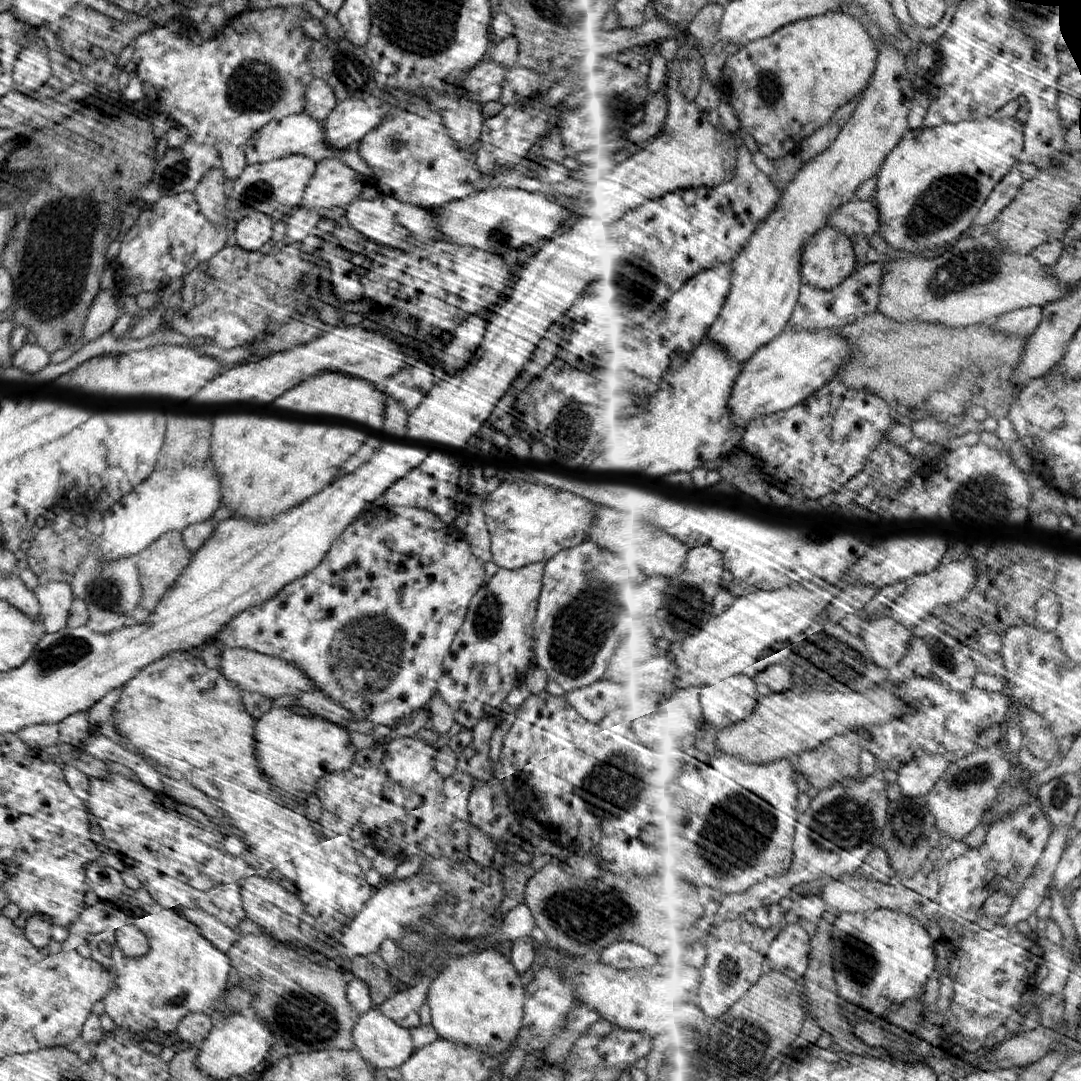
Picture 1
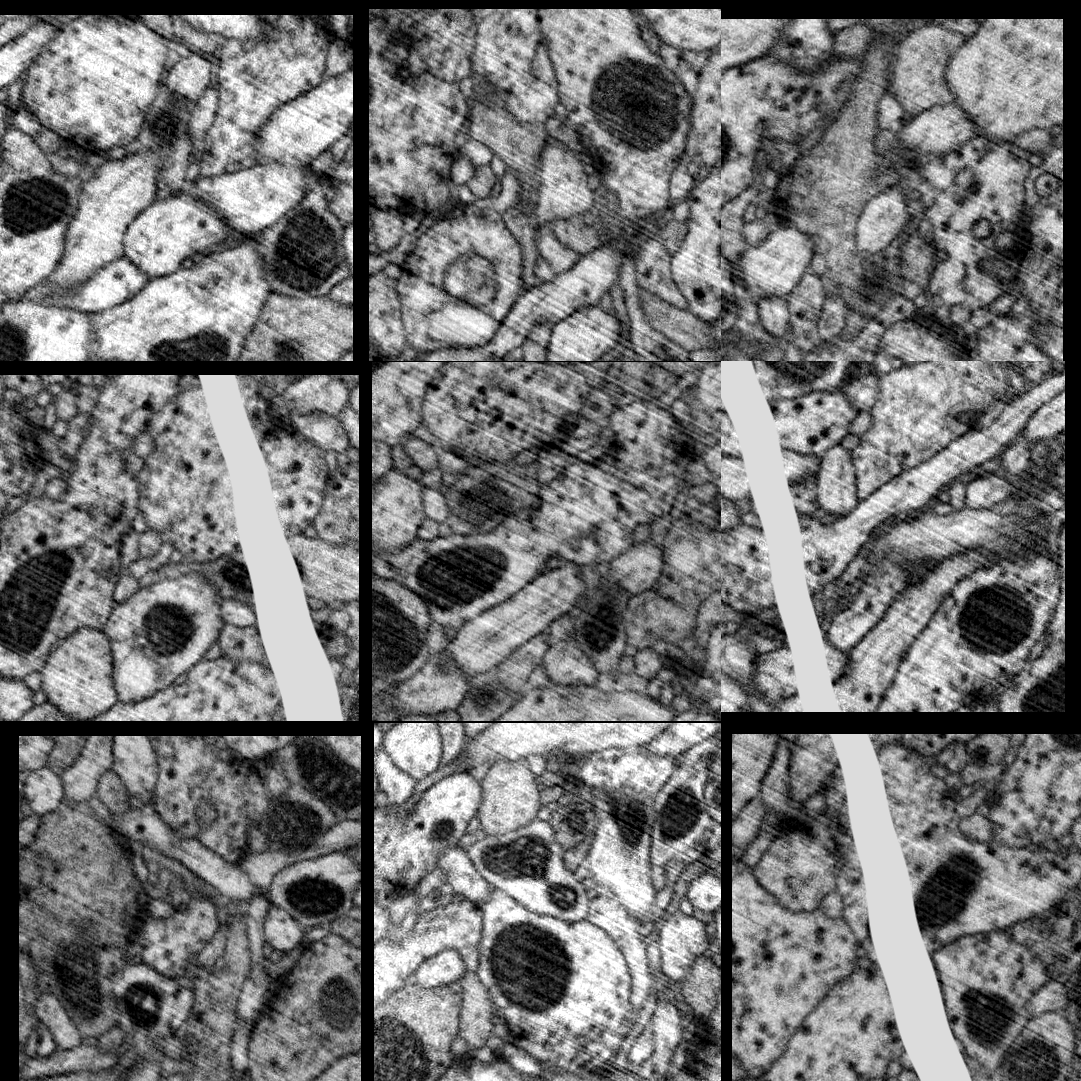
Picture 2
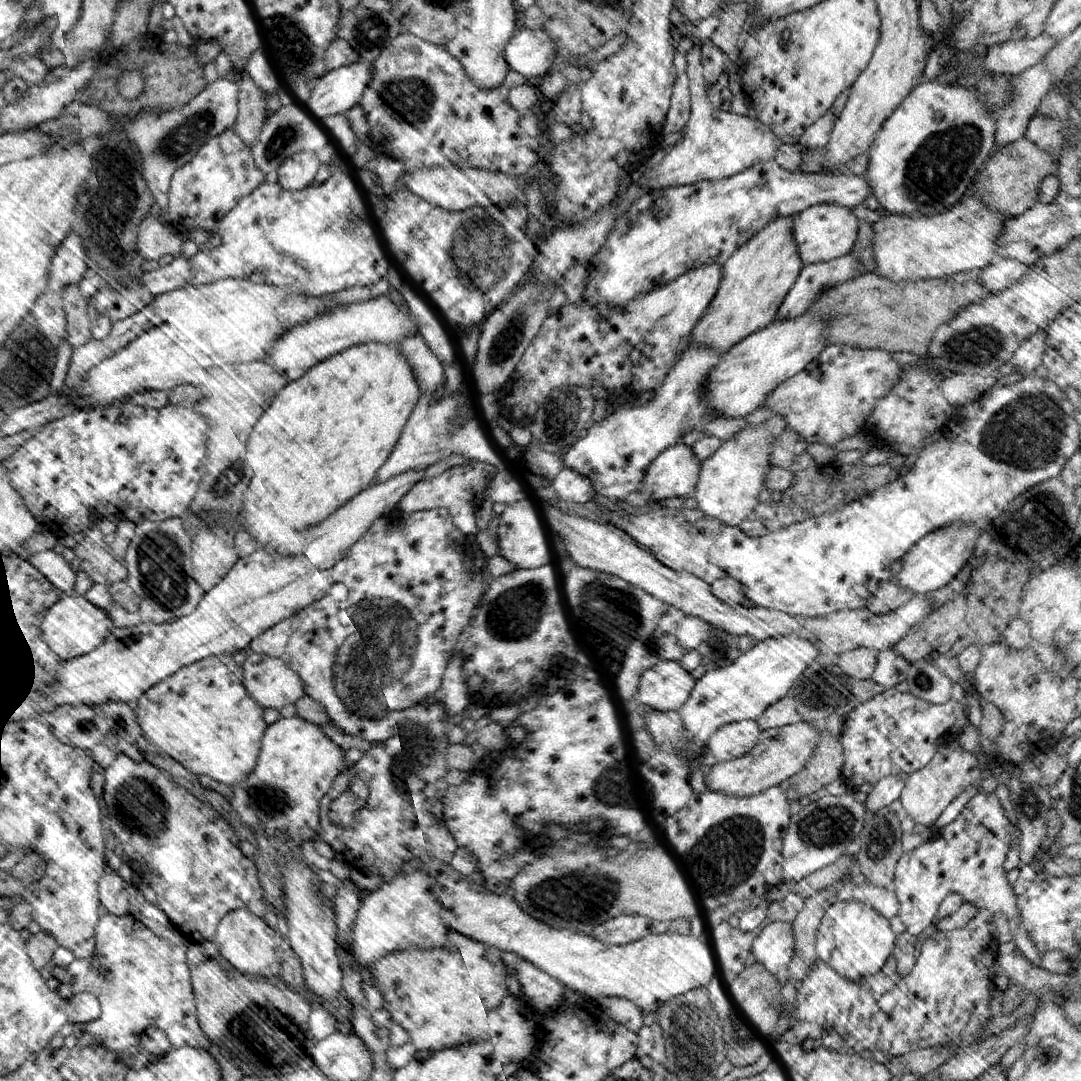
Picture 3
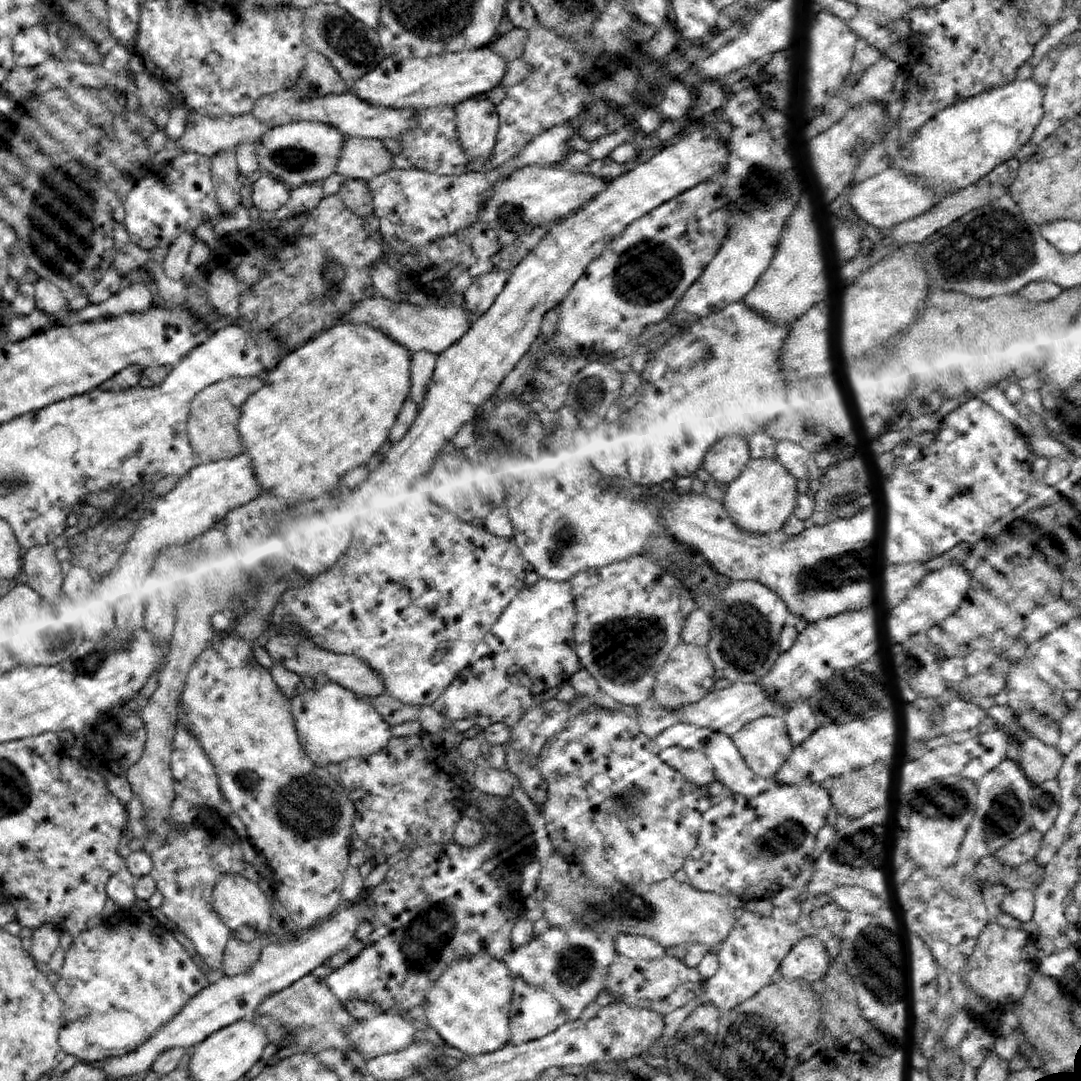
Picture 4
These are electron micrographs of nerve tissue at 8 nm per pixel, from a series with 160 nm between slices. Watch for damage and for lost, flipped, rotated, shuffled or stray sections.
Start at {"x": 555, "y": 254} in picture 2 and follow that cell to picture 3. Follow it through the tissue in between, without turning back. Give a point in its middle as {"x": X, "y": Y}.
{"x": 184, "y": 851}

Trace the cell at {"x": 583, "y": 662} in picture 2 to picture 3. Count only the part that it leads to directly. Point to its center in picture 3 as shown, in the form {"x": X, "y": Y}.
{"x": 861, "y": 663}

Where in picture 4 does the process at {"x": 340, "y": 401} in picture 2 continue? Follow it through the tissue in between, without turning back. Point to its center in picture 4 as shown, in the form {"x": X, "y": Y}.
{"x": 688, "y": 736}

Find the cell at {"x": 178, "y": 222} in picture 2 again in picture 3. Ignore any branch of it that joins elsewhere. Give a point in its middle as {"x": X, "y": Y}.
{"x": 825, "y": 232}

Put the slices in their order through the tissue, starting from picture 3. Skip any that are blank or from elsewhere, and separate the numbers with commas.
3, 1, 4, 2

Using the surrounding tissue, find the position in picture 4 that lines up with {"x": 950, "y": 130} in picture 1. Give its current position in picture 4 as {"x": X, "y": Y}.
{"x": 956, "y": 112}

